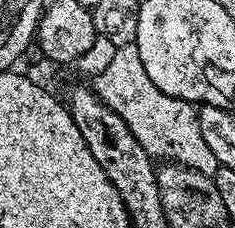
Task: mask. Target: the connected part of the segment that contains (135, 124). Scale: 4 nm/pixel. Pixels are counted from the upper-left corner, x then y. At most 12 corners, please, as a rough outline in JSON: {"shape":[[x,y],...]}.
{"shape":[[128,44],[95,78],[98,98],[154,161],[219,165],[198,109],[147,78]]}

